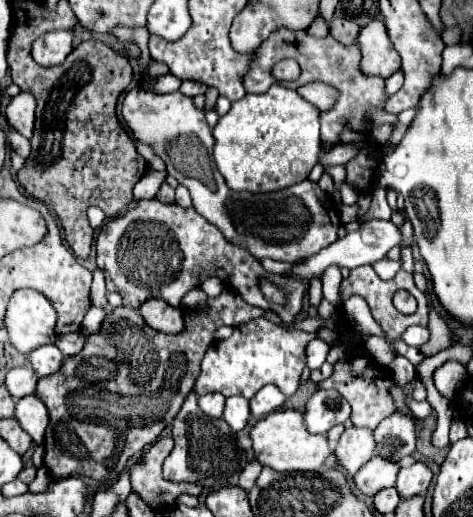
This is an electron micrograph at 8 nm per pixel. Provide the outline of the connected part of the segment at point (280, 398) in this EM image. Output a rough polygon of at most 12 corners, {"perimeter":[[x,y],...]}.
{"perimeter":[[264,385],[252,399],[250,411],[262,419],[280,409],[286,397],[276,385]]}

